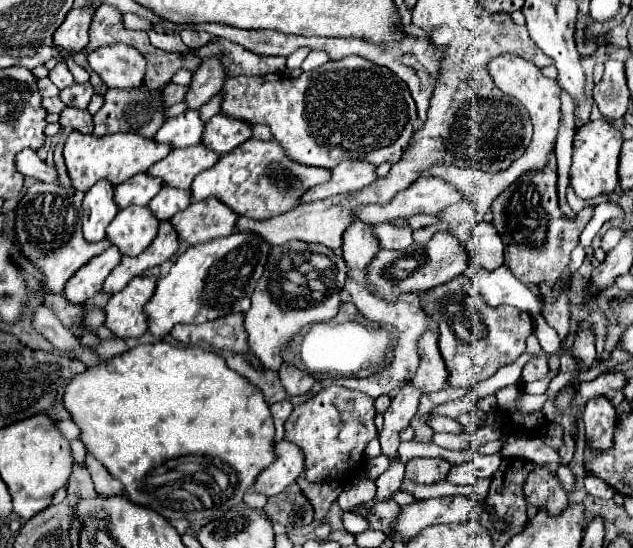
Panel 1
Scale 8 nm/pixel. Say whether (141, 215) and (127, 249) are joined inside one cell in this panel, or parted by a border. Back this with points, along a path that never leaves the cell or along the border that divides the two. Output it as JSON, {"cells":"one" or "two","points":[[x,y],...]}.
{"cells":"one","points":[[132,238],[126,248]]}

